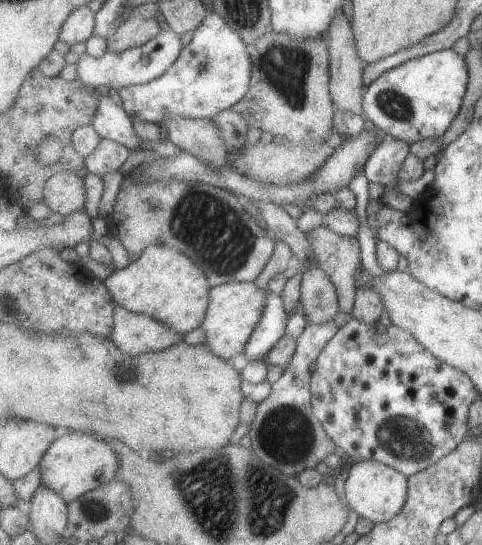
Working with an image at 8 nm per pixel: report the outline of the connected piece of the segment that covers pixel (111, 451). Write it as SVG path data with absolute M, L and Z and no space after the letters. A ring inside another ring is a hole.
M66 430L66 434L61 434L57 442L50 447L41 468L43 484L60 493L70 504L116 479L118 471L121 470L121 456L115 448L96 436L84 432L70 434L70 430Z

